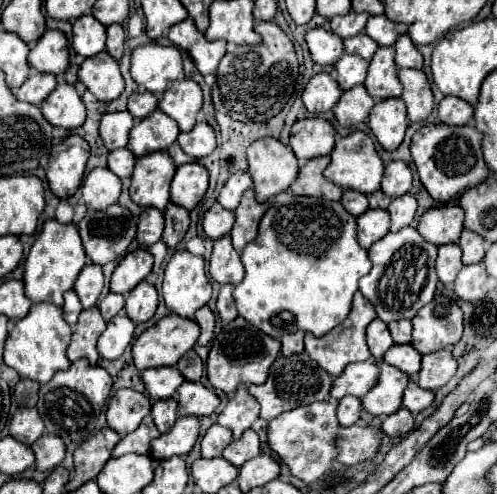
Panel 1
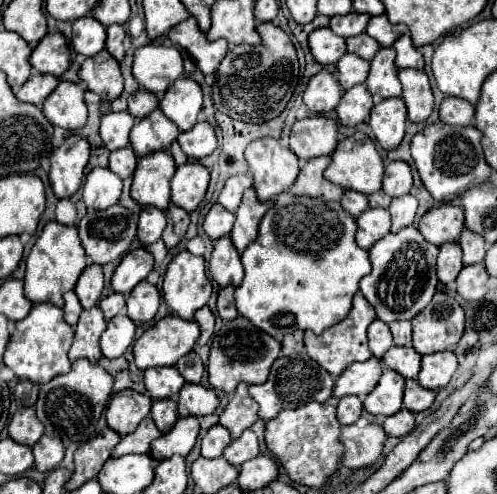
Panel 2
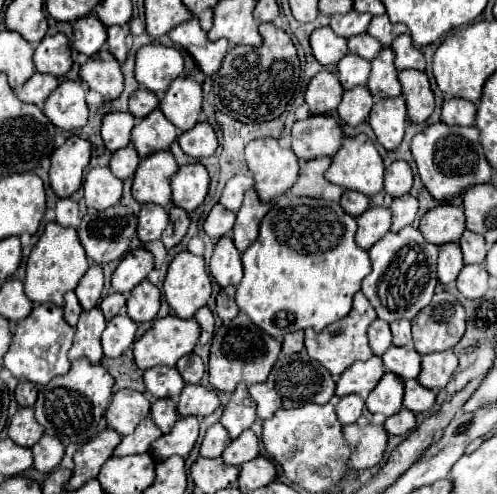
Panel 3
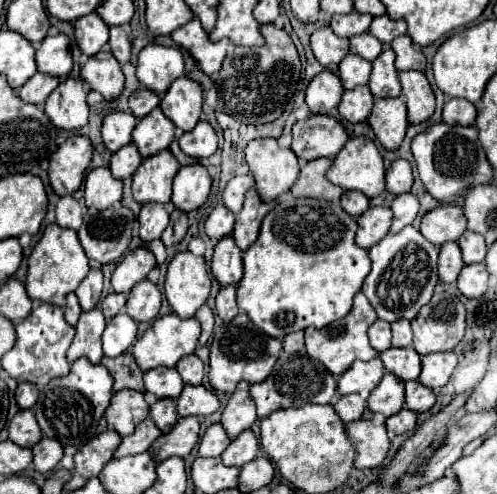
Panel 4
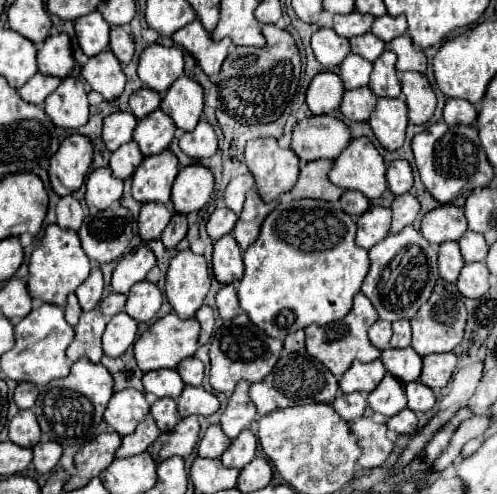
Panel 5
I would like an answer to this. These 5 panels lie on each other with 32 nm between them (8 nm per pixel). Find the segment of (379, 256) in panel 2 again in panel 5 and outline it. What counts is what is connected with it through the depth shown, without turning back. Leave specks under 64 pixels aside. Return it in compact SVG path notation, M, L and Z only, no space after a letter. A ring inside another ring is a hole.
M406 226L402 232L388 234L384 240L380 240L372 250L368 250L368 256L370 256L370 270L368 276L364 278L362 294L370 298L370 302L380 314L380 320L386 322L410 320L420 310L420 306L430 298L432 288L438 280L438 250L420 232L416 232L412 226Z

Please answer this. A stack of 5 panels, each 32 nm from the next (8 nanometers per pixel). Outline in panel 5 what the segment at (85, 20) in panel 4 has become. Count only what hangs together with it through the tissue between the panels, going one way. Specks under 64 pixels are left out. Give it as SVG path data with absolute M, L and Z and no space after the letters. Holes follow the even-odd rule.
M94 10L92 14L80 16L78 22L74 22L76 26L76 38L80 48L84 50L86 56L96 56L102 50L108 48L108 32L110 26L108 22L100 16L98 10Z

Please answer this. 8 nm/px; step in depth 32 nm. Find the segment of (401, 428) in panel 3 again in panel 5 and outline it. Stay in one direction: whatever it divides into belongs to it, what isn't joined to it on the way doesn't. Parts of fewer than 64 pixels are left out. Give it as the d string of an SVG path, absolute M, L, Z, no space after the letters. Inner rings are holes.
M402 410L396 416L392 416L386 424L390 430L394 430L396 434L412 434L418 430L418 416L412 410Z

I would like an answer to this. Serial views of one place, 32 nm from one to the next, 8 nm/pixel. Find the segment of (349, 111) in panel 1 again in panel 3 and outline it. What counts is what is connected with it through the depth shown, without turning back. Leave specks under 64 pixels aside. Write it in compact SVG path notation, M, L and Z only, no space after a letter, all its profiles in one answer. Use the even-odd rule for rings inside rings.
M356 86L352 90L346 90L342 96L342 102L338 106L338 116L346 122L346 124L360 124L366 122L370 110L372 110L372 94L368 92L366 86Z

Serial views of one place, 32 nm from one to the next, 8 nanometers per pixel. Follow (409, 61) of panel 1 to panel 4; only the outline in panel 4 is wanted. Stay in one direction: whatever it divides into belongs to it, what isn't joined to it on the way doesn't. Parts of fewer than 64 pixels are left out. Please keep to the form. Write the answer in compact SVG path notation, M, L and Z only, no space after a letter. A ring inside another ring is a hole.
M408 34L398 36L396 40L390 42L390 48L396 52L396 68L402 70L418 70L424 72L426 68L426 58L422 50L410 40Z

